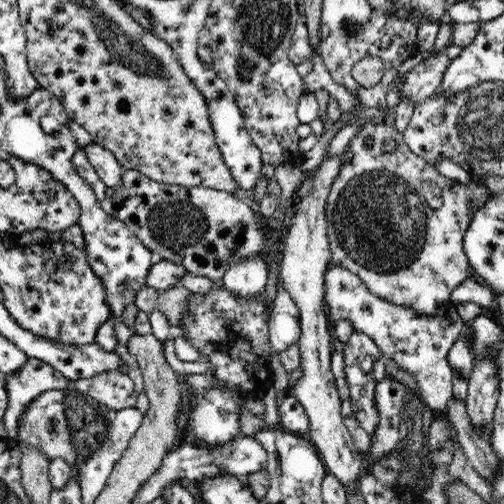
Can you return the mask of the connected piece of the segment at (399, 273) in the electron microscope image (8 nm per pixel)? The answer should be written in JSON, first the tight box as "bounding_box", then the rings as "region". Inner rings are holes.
{"bounding_box":[325,120,492,313],"region":[[[367,120],[364,121],[358,130],[358,134],[354,135],[343,153],[343,163],[339,166],[337,177],[333,180],[330,194],[326,199],[325,213],[327,220],[327,235],[329,242],[329,249],[331,250],[332,259],[340,266],[350,270],[350,272],[358,275],[364,284],[368,285],[370,291],[378,297],[384,297],[388,301],[392,301],[396,304],[408,305],[420,313],[433,313],[440,306],[444,305],[445,302],[451,300],[450,296],[460,284],[464,284],[464,280],[473,276],[470,262],[465,255],[463,249],[463,238],[468,225],[471,223],[472,217],[476,211],[476,208],[482,208],[483,204],[489,199],[492,193],[488,190],[488,187],[482,182],[476,180],[470,180],[467,183],[460,183],[460,181],[448,178],[437,171],[437,168],[429,163],[427,160],[420,158],[420,156],[414,154],[409,146],[404,142],[403,135],[396,133],[392,135],[393,128],[385,126],[381,121],[378,120]],[[372,135],[375,138],[375,145],[371,149],[366,149],[363,145],[363,140],[366,136]],[[387,139],[392,139],[395,142],[395,151],[384,151],[384,142]],[[426,180],[436,182],[437,186],[441,188],[441,198],[443,205],[438,209],[432,209],[424,197],[424,191],[422,191],[422,184]]]}

